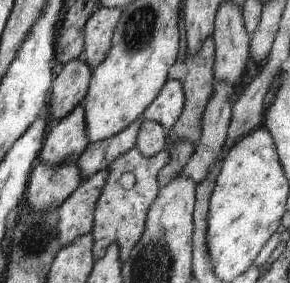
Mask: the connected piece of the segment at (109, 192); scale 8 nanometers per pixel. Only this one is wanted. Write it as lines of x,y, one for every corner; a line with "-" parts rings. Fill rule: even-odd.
135,146
109,164
108,175
94,210
94,223
90,232
93,237
92,253
95,261
103,258
107,247
115,243
120,248
120,261
124,263
129,258
133,246
142,237
149,206
156,200
160,191
157,173
169,161
170,154
165,149
152,157
146,157
-
127,172
131,172
136,178
135,185
130,190
123,188
119,183
119,178

